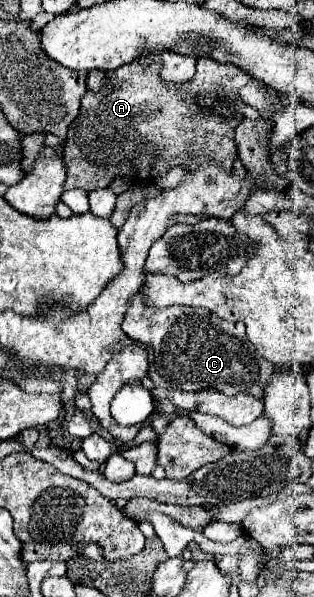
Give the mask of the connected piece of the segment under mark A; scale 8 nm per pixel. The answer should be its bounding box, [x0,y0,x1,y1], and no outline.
[63,57,253,192]

